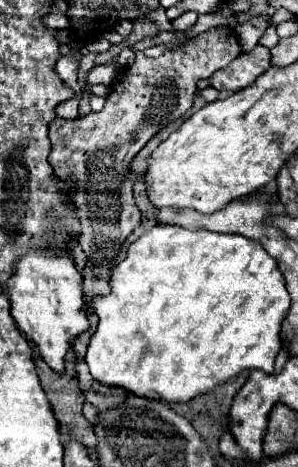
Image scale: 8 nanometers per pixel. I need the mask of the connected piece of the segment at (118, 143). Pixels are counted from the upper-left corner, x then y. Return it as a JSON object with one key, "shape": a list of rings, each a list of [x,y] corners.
{"shape":[[[229,27],[209,29],[177,51],[167,51],[161,57],[146,57],[138,51],[133,65],[123,73],[125,79],[111,87],[103,111],[77,119],[55,119],[49,125],[51,167],[61,179],[73,177],[77,181],[73,199],[79,207],[79,221],[83,225],[79,245],[87,255],[87,265],[83,269],[85,295],[97,297],[109,293],[109,273],[119,247],[141,223],[141,213],[133,201],[133,181],[127,177],[133,157],[159,133],[159,129],[185,115],[193,105],[199,79],[207,79],[215,71],[225,69],[239,53],[241,43]]]}

